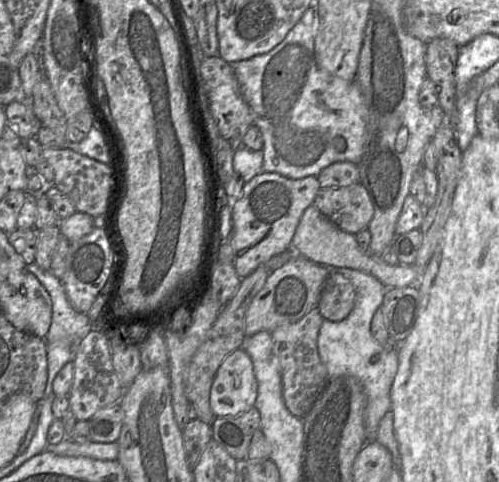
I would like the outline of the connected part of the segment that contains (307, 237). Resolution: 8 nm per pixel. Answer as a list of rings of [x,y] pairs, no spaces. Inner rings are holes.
[[[315,205],[303,212],[292,239],[291,249],[323,266],[346,267],[364,271],[377,278],[387,288],[415,287],[419,290],[423,280],[423,268],[415,265],[389,265],[381,257],[362,251],[355,235],[343,231],[327,219]]]

